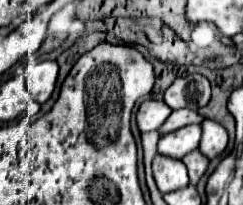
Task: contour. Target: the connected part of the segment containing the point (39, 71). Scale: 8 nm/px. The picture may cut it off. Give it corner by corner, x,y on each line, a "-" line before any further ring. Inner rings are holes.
39,61
39,63
29,63
25,67
25,79
27,79
27,89
31,93
31,97
37,103
45,103
53,89
55,89
55,81
57,81
57,61

